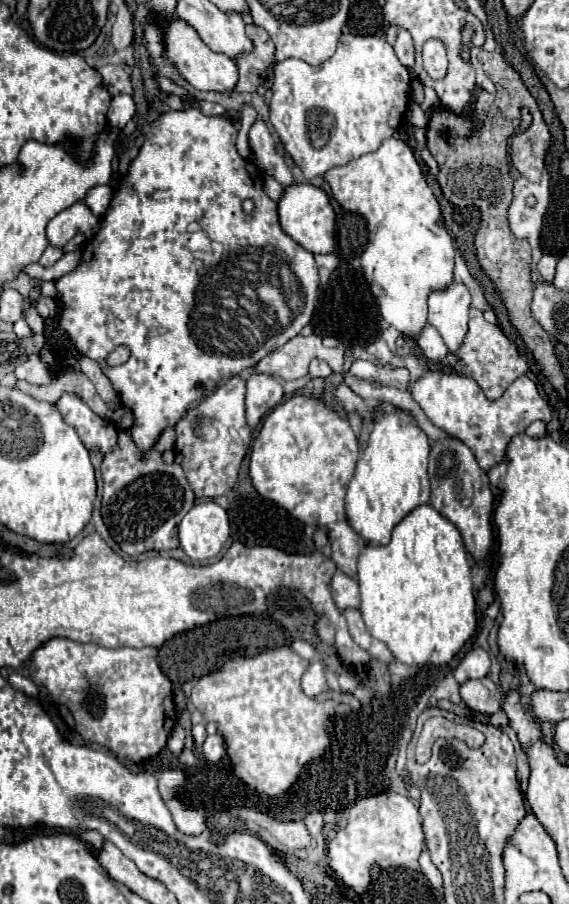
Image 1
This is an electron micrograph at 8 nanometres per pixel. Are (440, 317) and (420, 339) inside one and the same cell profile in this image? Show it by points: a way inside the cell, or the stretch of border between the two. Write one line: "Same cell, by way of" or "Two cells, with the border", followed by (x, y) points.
Two cells, with the border (427, 323), (435, 326), (436, 330), (440, 332), (446, 346), (449, 348), (449, 353)

